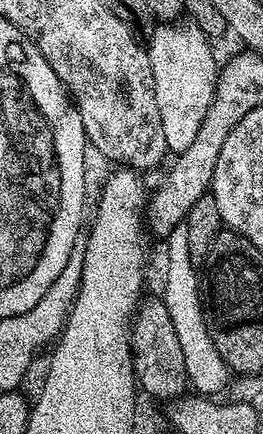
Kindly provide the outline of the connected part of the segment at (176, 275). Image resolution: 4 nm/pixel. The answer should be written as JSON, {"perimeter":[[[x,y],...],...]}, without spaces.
{"perimeter":[[[179,245],[171,251],[171,276],[163,283],[161,298],[169,309],[169,317],[173,317],[173,329],[177,329],[177,341],[181,341],[181,353],[185,353],[185,369],[192,388],[203,393],[219,393],[227,383],[229,368],[227,362],[217,353],[215,342],[207,332],[205,307],[201,302],[201,287],[195,276],[196,264],[191,262],[191,254],[185,245]]]}

